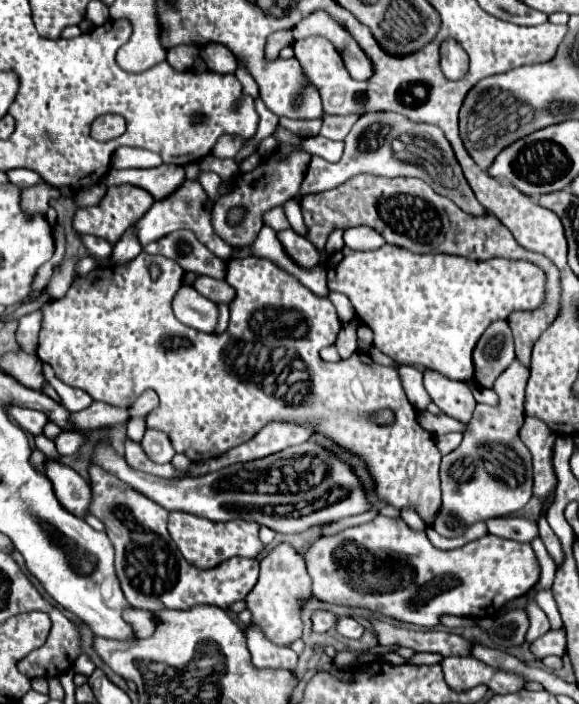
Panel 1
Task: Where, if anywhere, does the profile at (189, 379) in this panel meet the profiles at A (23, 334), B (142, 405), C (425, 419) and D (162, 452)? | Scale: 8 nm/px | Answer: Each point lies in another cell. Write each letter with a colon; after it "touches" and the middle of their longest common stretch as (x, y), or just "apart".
A: touches (38, 331)
B: touches (142, 393)
C: touches (421, 426)
D: touches (166, 434)

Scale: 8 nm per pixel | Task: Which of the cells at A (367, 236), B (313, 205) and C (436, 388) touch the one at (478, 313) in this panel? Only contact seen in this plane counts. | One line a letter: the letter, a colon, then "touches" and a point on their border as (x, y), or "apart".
A: touches (364, 250)
B: touches (485, 260)
C: touches (446, 375)

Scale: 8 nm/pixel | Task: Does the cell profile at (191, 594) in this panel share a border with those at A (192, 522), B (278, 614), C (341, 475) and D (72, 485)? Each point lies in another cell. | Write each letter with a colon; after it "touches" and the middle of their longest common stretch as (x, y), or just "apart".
A: touches (193, 564)
B: touches (256, 581)
C: touches (132, 487)
D: touches (91, 497)

